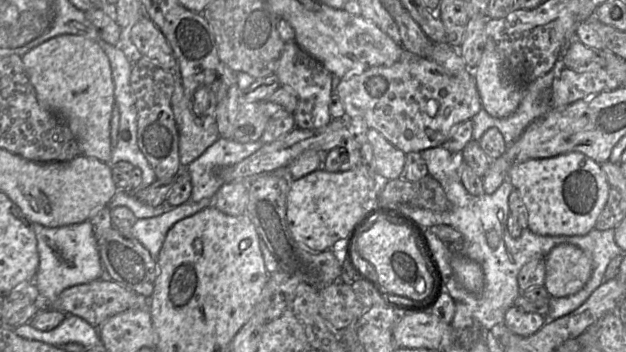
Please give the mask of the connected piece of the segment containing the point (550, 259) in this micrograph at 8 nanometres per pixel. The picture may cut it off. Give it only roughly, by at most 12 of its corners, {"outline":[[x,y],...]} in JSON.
{"outline":[[563,243],[546,256],[544,287],[550,297],[580,291],[591,259]]}

